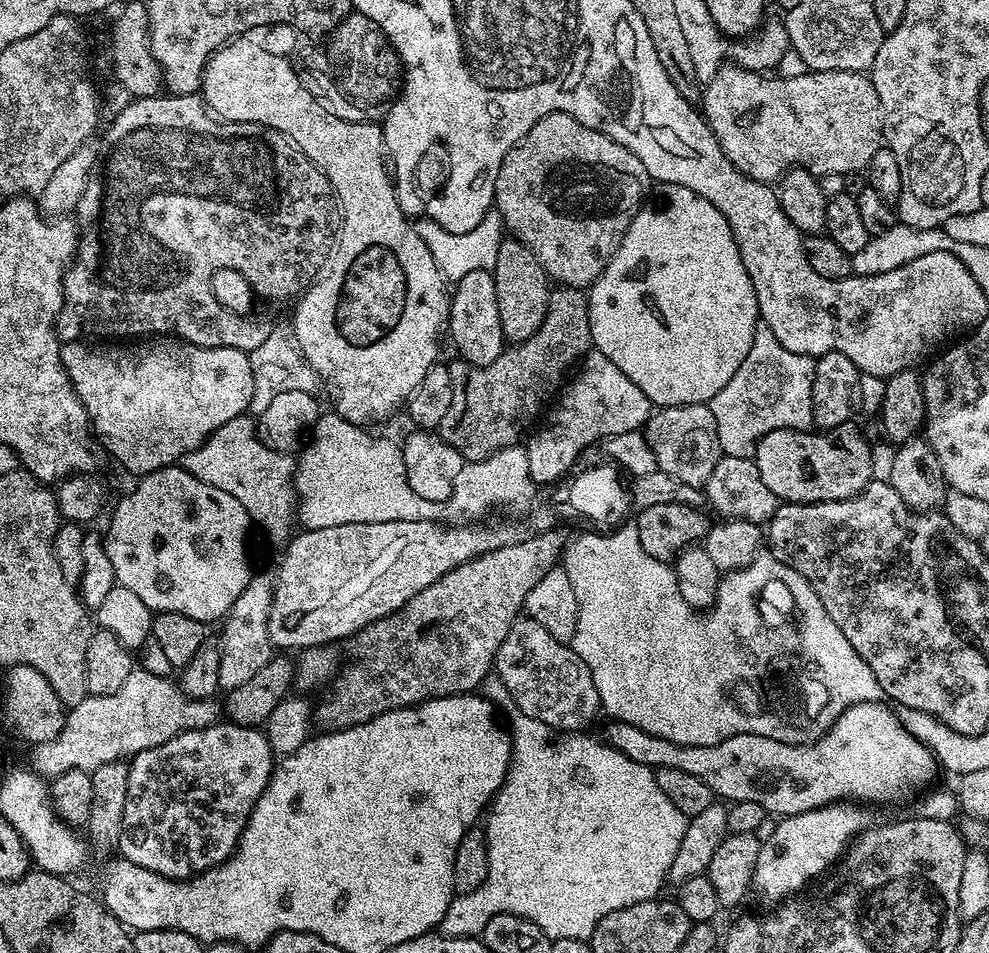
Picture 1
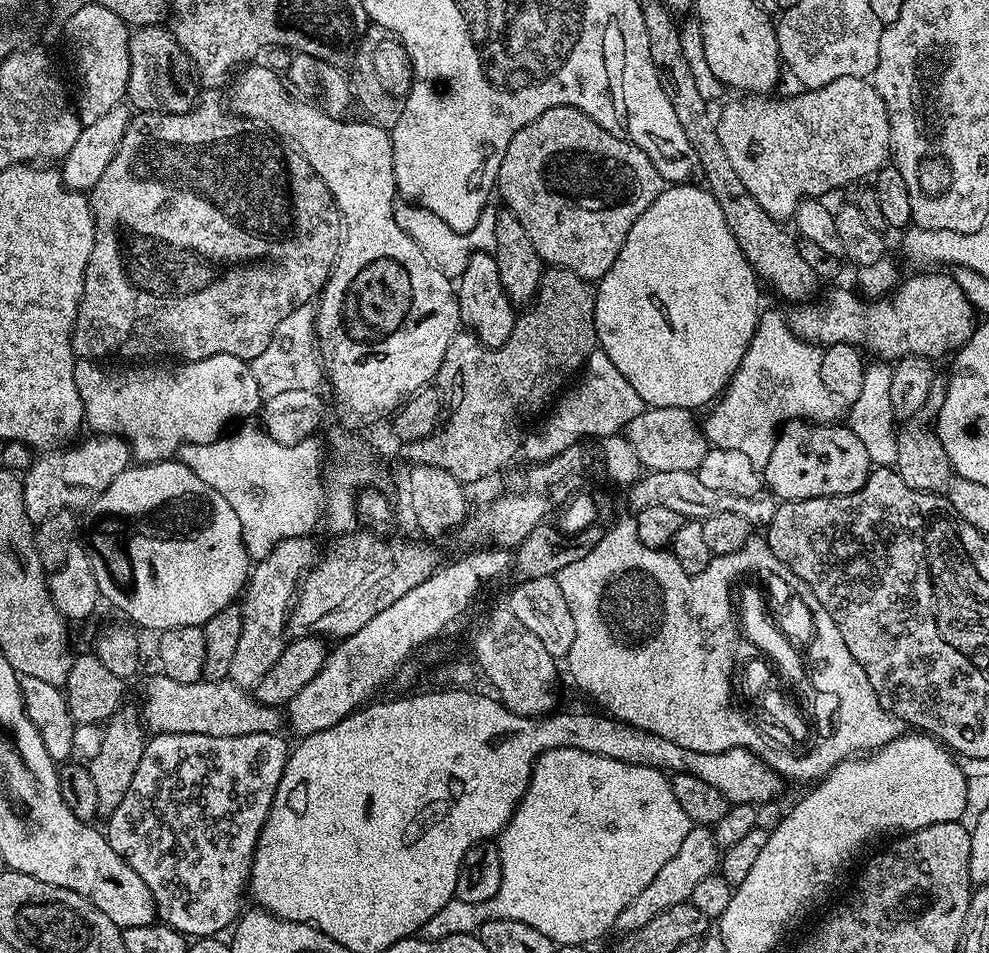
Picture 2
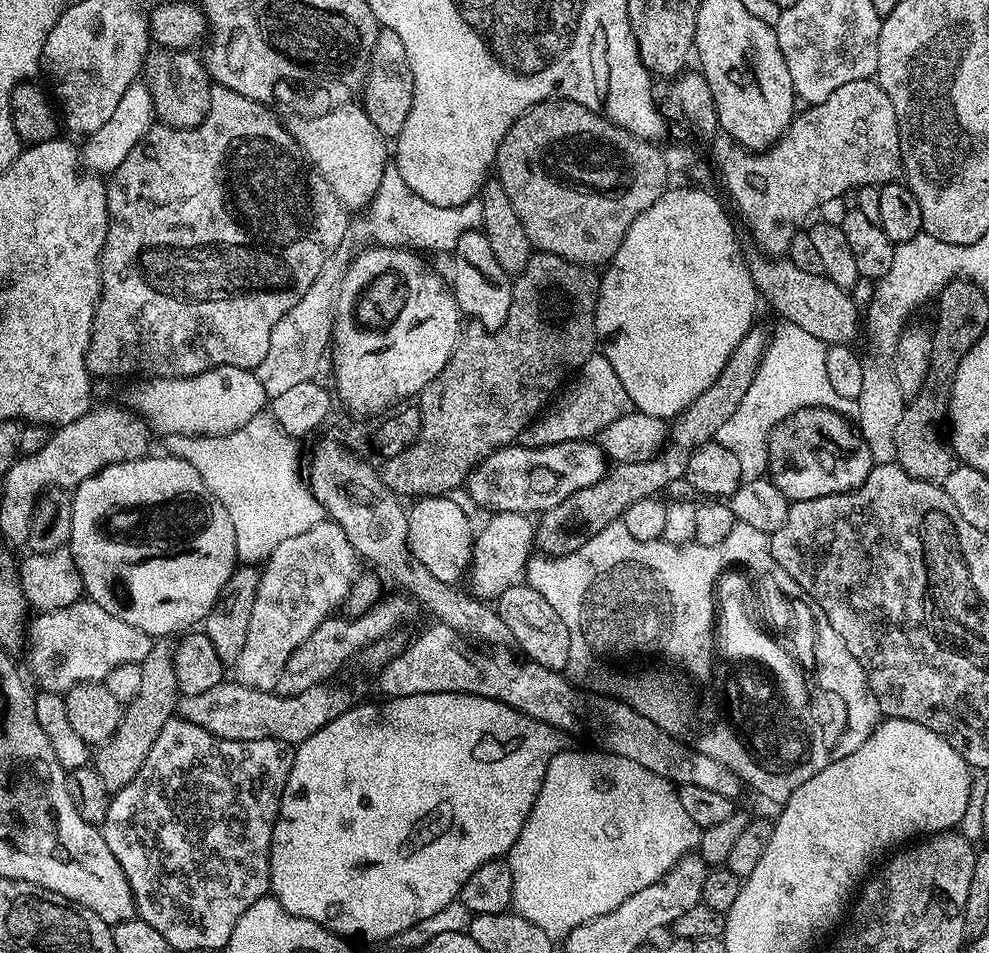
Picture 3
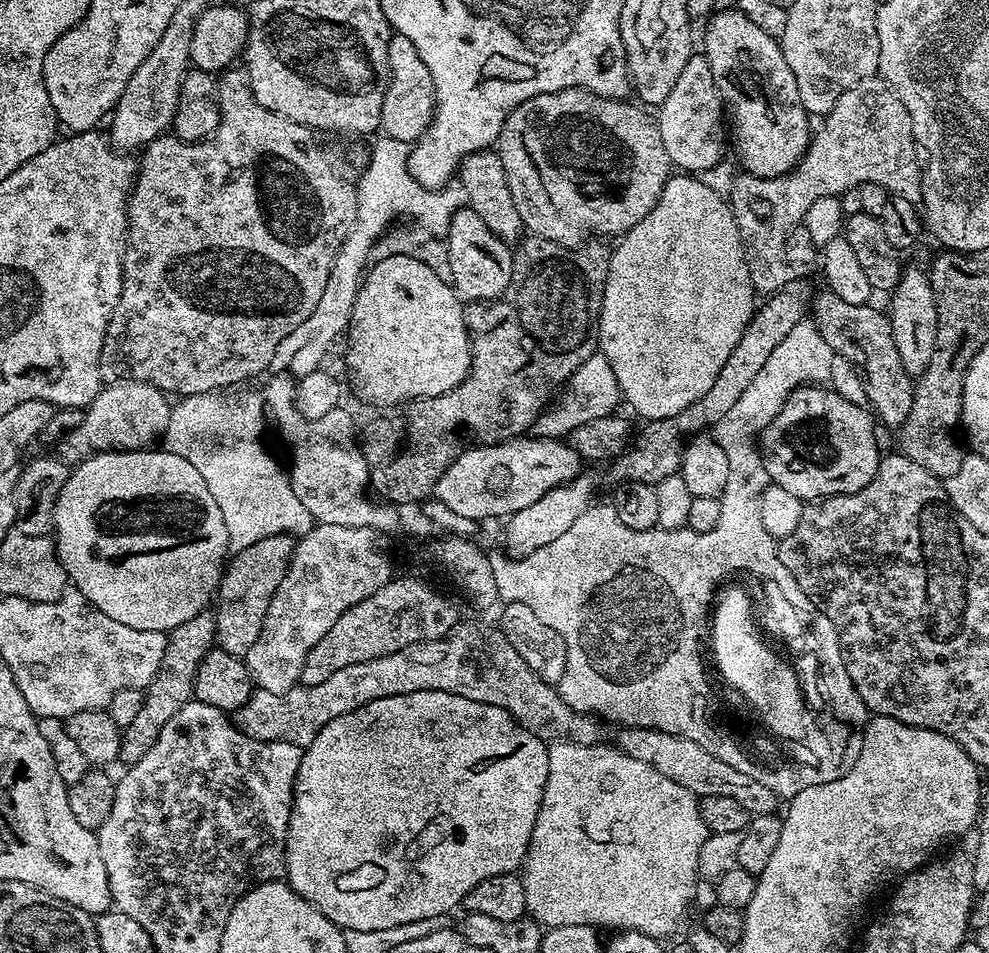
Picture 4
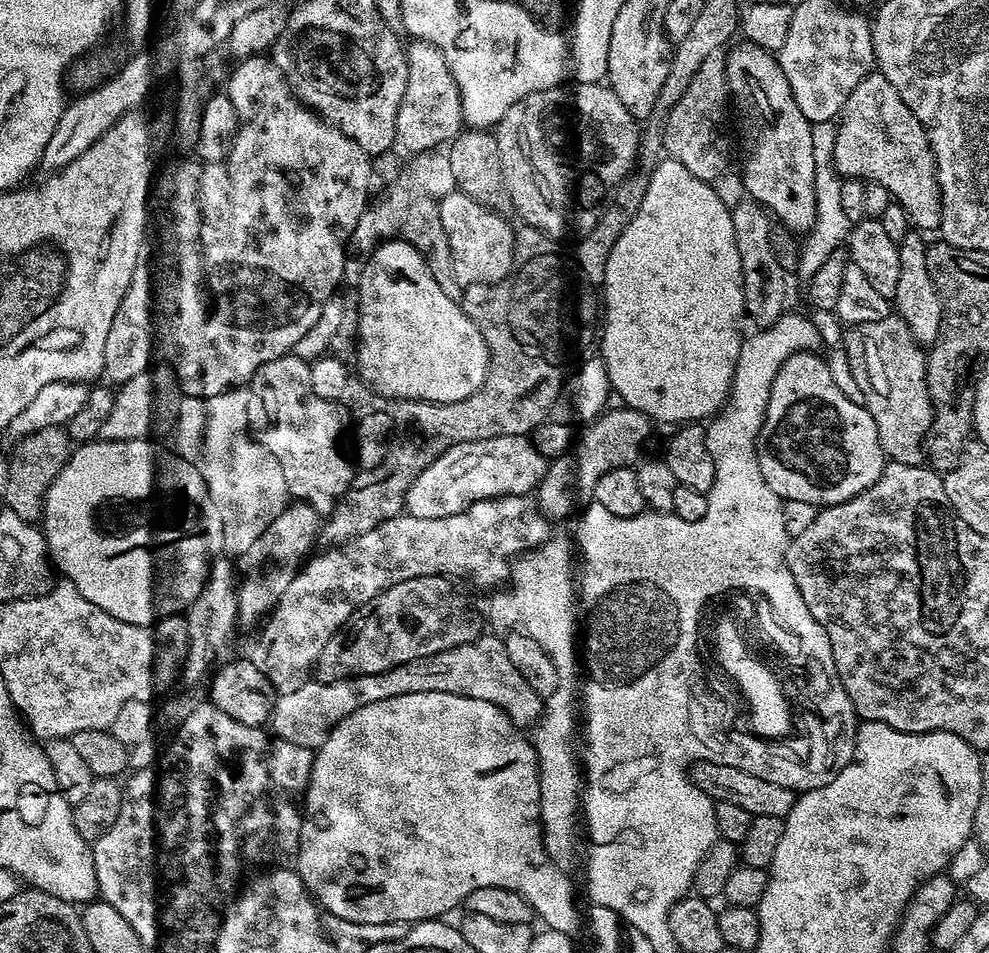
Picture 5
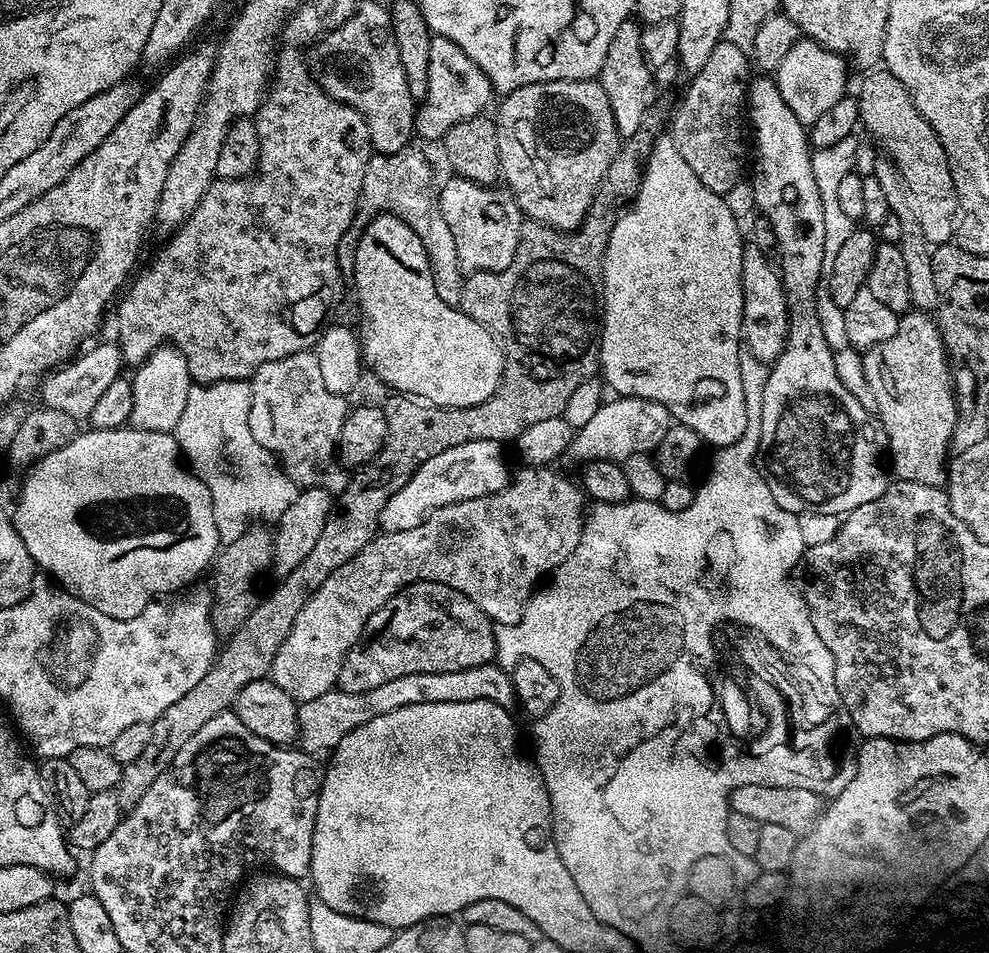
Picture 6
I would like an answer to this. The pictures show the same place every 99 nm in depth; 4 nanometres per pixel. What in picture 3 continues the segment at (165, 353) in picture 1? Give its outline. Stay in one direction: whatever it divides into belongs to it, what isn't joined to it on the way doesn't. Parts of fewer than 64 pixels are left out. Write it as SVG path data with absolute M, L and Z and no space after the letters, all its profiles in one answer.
M215 368L206 370L203 376L158 376L154 382L133 384L136 385L133 386L128 400L126 399L127 407L139 412L148 421L148 427L153 433L173 436L225 436L226 433L238 430L246 422L250 422L250 418L257 416L270 400L250 368Z

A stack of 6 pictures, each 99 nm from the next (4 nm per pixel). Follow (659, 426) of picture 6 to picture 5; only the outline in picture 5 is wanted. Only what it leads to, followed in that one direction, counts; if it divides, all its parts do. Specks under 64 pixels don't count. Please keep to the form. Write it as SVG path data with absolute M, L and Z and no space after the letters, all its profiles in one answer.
M612 406L601 412L585 427L588 429L581 438L579 435L570 450L549 463L540 479L540 487L534 493L540 511L549 521L564 520L572 511L575 513L583 509L592 500L594 486L598 486L598 478L602 478L602 474L615 468L633 467L641 459L640 447L647 442L648 435L654 428L654 421L638 410L627 406L619 407Z

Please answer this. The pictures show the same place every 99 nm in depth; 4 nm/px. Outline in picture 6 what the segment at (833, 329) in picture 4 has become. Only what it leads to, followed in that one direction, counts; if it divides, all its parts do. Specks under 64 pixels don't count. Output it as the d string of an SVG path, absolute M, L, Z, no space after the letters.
M909 310L900 316L898 328L894 330L894 334L890 334L890 338L886 338L881 344L877 344L874 348L863 349L862 357L864 360L864 370L866 372L866 382L870 384L870 391L874 394L874 402L876 403L874 412L878 417L879 427L882 429L882 436L888 439L888 452L892 455L891 471L895 473L899 479L910 480L912 482L922 482L926 486L934 486L935 488L944 488L948 482L948 465L950 463L950 445L952 443L952 434L954 432L954 422L956 421L956 389L952 382L952 369L948 367L948 355L944 349L942 342L942 334L940 333L940 325L935 319L932 320L927 311Z

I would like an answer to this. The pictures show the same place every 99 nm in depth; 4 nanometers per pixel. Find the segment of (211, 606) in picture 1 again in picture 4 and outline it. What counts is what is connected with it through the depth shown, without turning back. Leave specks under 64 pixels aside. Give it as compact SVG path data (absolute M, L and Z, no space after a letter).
M141 450L139 452L99 452L89 460L83 460L68 473L66 486L62 486L62 494L58 494L56 503L56 526L54 539L56 553L66 570L71 587L76 588L102 614L114 618L114 622L123 622L126 626L134 626L134 630L158 630L170 633L182 622L190 622L194 614L205 611L210 601L216 595L220 586L220 577L226 567L226 557L229 555L226 522L222 518L222 510L218 510L218 502L214 502L214 494L206 490L206 481L202 474L186 462L186 458L178 458L178 454L167 450Z

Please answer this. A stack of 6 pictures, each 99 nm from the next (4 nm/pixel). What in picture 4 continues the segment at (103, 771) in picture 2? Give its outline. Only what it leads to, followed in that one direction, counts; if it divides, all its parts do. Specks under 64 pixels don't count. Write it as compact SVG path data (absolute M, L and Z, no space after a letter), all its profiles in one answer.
M205 610L194 614L190 622L182 622L173 632L168 633L166 642L166 654L162 654L162 666L158 674L148 684L144 692L142 711L120 733L120 759L124 766L136 764L142 758L154 742L158 742L158 734L162 734L162 726L182 710L194 698L194 682L198 674L198 666L202 658L212 649L216 643L216 617L211 611Z

